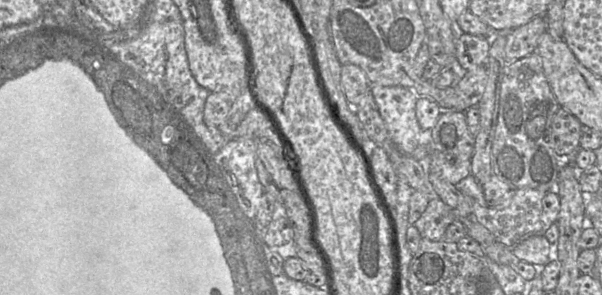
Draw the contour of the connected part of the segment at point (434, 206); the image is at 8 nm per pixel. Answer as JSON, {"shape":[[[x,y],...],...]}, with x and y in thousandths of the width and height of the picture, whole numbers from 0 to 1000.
{"shape":[[[718,668],[709,705],[688,756],[701,807],[716,817],[738,810],[738,790],[744,763],[757,746],[754,708],[746,702],[728,668]]]}

